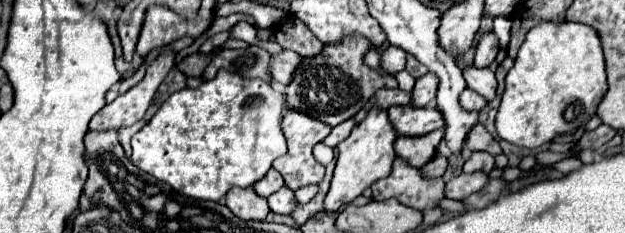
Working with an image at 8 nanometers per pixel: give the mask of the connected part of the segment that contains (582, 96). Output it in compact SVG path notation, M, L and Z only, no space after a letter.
M575 21L539 23L527 33L525 43L521 45L515 57L515 65L505 77L505 93L495 121L497 133L501 139L509 143L535 149L555 139L557 135L573 133L579 125L585 125L589 117L595 115L593 107L597 107L605 91L607 91L607 75L605 75L605 57L603 57L599 33L593 27Z

